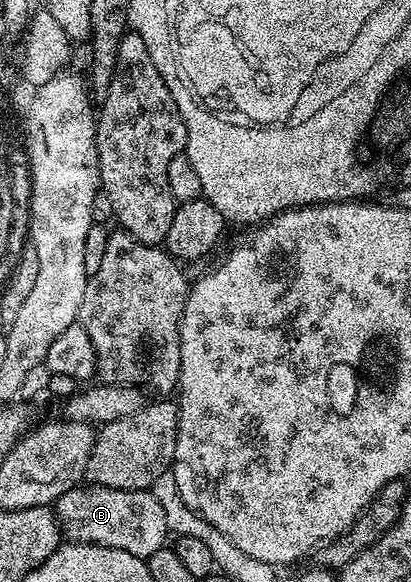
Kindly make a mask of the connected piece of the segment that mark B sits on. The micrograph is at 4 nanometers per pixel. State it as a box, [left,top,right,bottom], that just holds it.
[53,486,169,558]

